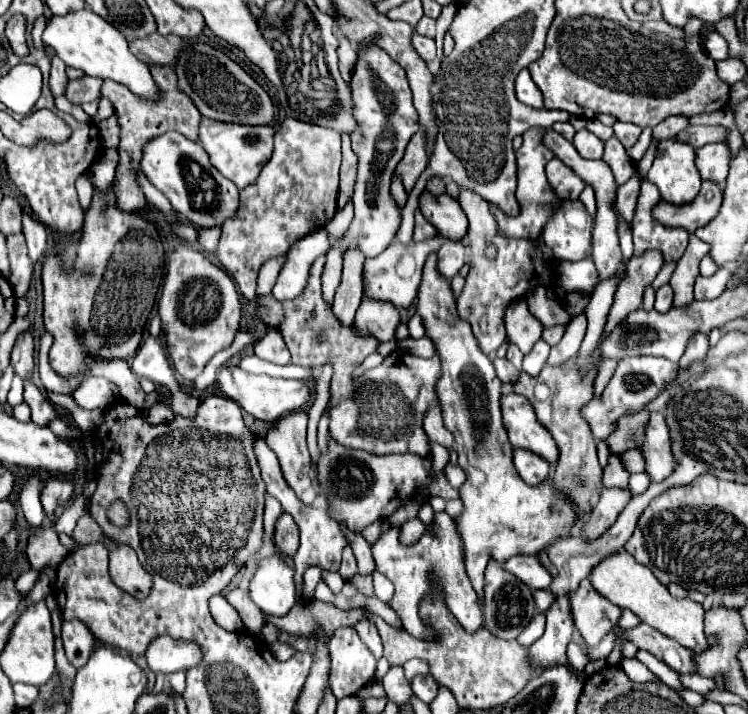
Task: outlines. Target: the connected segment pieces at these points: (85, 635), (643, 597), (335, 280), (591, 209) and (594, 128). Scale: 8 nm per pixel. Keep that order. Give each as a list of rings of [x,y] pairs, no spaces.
[[[62,619],[62,645],[66,649],[66,657],[68,661],[80,669],[82,665],[86,665],[90,653],[94,651],[94,635],[90,633],[90,629],[78,621],[78,619],[72,619],[72,621],[66,621]]]
[[[620,551],[620,553],[614,553],[614,557],[610,557],[610,561],[602,561],[602,565],[598,565],[598,569],[594,569],[594,573],[592,573],[592,585],[602,597],[612,601],[620,609],[630,609],[634,615],[640,617],[642,623],[658,629],[660,633],[678,641],[680,645],[684,645],[686,649],[690,649],[696,655],[708,651],[716,643],[716,639],[708,637],[704,631],[702,605],[688,597],[674,599],[668,593],[668,589],[654,577],[654,573],[650,573],[650,569],[640,565],[628,553]]]
[[[340,239],[330,247],[326,255],[324,273],[322,273],[322,297],[328,305],[332,305],[334,301],[334,293],[340,285],[340,275],[342,275],[342,255],[338,253],[338,245],[340,245]]]
[[[586,185],[580,194],[579,199],[582,201],[587,211],[594,219],[596,216],[596,199],[593,188],[590,185]]]
[[[590,119],[588,125],[586,125],[586,129],[588,129],[590,133],[594,133],[596,137],[600,137],[602,141],[608,141],[608,139],[614,135],[612,127],[606,127],[606,125],[602,125],[602,123],[596,121],[596,119]]]

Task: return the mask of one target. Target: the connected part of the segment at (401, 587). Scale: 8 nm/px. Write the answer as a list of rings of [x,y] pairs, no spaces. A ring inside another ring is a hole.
[[[434,513],[434,521],[430,530],[426,531],[414,545],[402,545],[399,541],[400,527],[390,527],[382,534],[379,540],[371,546],[376,571],[388,577],[396,593],[390,601],[390,607],[400,615],[404,629],[418,639],[432,641],[436,635],[424,623],[418,609],[426,597],[444,595],[444,605],[448,611],[458,619],[466,633],[474,633],[482,627],[482,607],[470,579],[466,577],[464,563],[462,563],[462,541],[454,533],[454,521],[446,513]],[[430,531],[430,532],[429,532]]]

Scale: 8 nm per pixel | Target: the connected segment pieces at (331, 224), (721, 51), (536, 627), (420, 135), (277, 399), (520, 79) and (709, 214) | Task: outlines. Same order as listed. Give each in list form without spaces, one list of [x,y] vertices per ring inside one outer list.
[[[352,199],[346,204],[346,207],[340,211],[336,211],[334,217],[328,221],[325,228],[329,233],[330,245],[339,237],[343,236],[347,231],[354,216],[354,208]]]
[[[710,33],[706,35],[706,41],[704,41],[708,53],[712,59],[726,59],[728,57],[728,43],[726,39],[720,35],[720,33]]]
[[[538,613],[538,615],[530,621],[530,625],[518,635],[518,643],[520,643],[522,647],[530,647],[538,637],[542,637],[544,623],[546,623],[546,617],[544,617],[542,613]]]
[[[420,129],[408,143],[404,157],[400,159],[400,163],[394,169],[394,175],[402,179],[402,185],[406,189],[406,193],[412,191],[414,183],[418,181],[420,173],[426,169],[430,159],[430,151],[426,147],[426,131]]]
[[[228,365],[218,369],[218,387],[228,399],[234,399],[244,411],[248,411],[250,415],[254,415],[256,419],[262,419],[262,421],[276,421],[284,413],[298,411],[298,409],[306,407],[312,397],[312,391],[310,391],[308,383],[304,383],[304,381],[276,379],[276,377],[268,377],[268,375],[248,375],[244,371],[240,371],[238,367],[228,367]]]
[[[522,69],[522,71],[518,73],[518,77],[516,77],[516,97],[518,97],[518,101],[522,101],[522,103],[528,105],[528,107],[534,107],[534,109],[544,107],[542,93],[540,93],[540,89],[536,87],[536,83],[532,81],[528,69]]]
[[[712,181],[702,183],[702,193],[694,199],[694,205],[682,205],[682,209],[674,209],[674,205],[666,205],[660,201],[654,207],[654,219],[666,227],[684,227],[694,233],[698,227],[706,225],[718,215],[722,205],[722,191]]]

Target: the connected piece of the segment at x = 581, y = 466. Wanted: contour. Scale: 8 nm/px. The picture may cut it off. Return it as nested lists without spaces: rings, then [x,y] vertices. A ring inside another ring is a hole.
[[[570,359],[564,367],[550,367],[544,365],[544,369],[536,375],[530,377],[528,373],[520,371],[518,379],[510,385],[512,393],[524,395],[532,407],[536,409],[538,419],[548,427],[548,431],[554,435],[558,447],[560,447],[560,459],[554,471],[554,487],[558,493],[562,493],[568,501],[572,501],[574,509],[582,515],[588,517],[592,513],[594,507],[594,499],[600,497],[600,489],[602,489],[602,467],[598,463],[596,457],[596,441],[590,433],[590,427],[586,425],[586,419],[582,415],[578,415],[578,407],[586,405],[586,401],[592,399],[592,381],[596,377],[596,369],[590,371],[588,375],[580,375],[576,369],[576,359]],[[542,383],[548,387],[548,397],[538,401],[534,397],[534,387]]]

